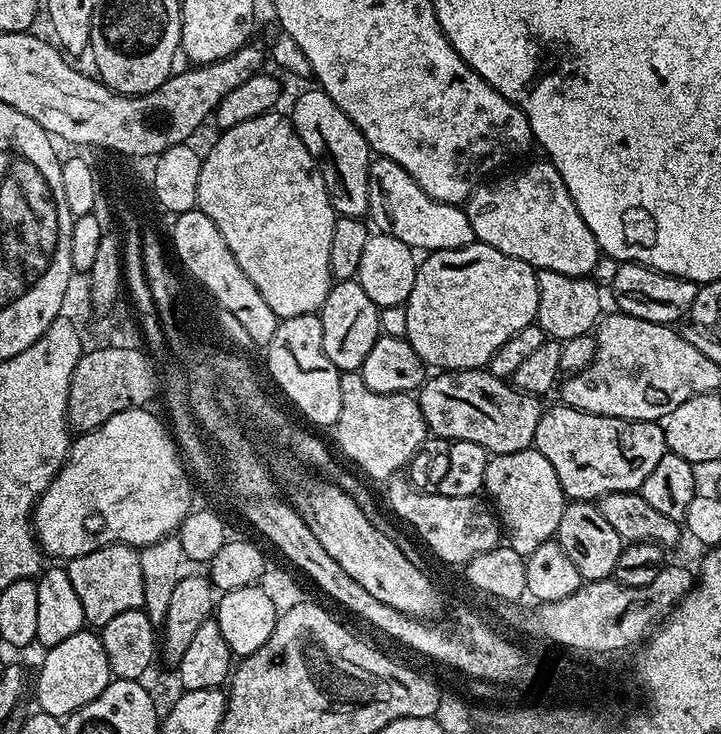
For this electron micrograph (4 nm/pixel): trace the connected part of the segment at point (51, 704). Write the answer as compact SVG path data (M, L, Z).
M91 631L70 634L70 638L65 638L63 642L58 642L58 646L43 653L40 673L34 676L34 692L36 688L36 700L46 715L67 718L71 712L86 706L86 702L94 702L94 698L98 698L98 694L106 690L108 681L113 679L106 650L99 635Z

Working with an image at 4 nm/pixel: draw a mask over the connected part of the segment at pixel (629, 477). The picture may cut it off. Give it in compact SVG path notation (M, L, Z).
M563 402L557 408L541 411L540 421L536 427L534 447L542 453L546 462L554 466L561 490L569 501L599 501L607 492L635 492L646 482L647 475L668 451L663 427L654 420L627 420L618 416L603 416L584 412Z

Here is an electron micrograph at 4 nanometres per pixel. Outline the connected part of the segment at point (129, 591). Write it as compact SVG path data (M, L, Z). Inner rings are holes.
M107 544L104 548L98 548L90 554L82 554L67 561L66 567L70 580L74 582L74 590L77 591L78 598L82 598L84 619L89 625L102 626L106 622L110 622L110 618L115 618L117 614L144 607L142 562L139 551L132 545Z

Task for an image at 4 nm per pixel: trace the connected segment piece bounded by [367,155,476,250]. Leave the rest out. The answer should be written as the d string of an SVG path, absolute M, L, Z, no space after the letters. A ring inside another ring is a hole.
M377 155L368 165L367 215L372 216L371 223L376 223L381 233L401 240L413 250L460 248L476 240L463 207L430 198L398 162L382 155Z

